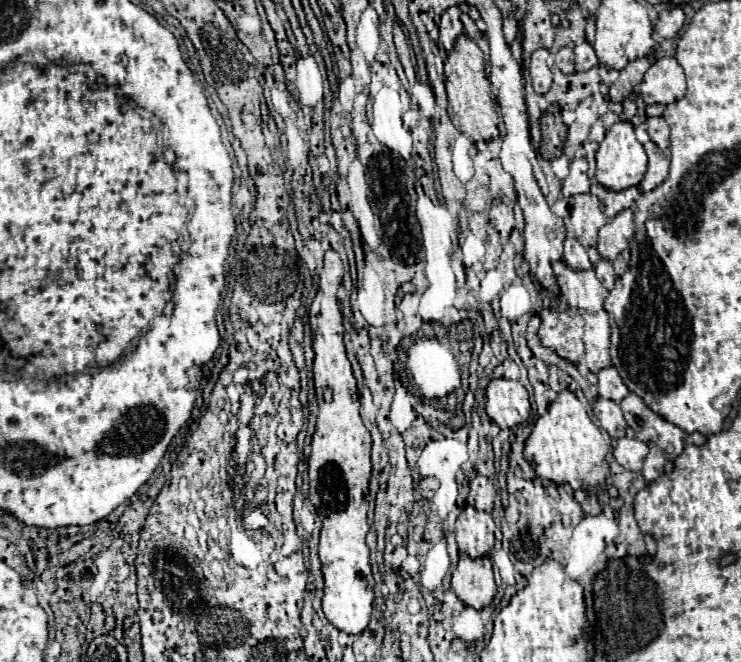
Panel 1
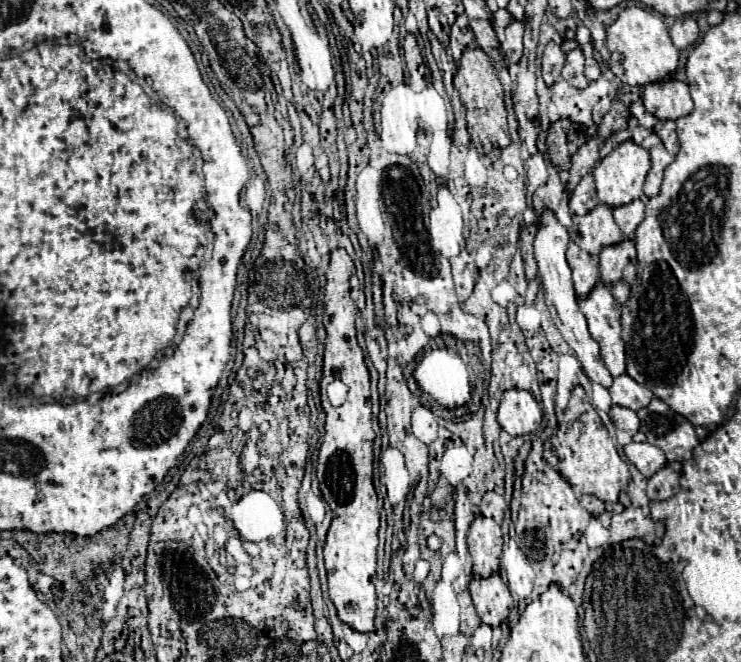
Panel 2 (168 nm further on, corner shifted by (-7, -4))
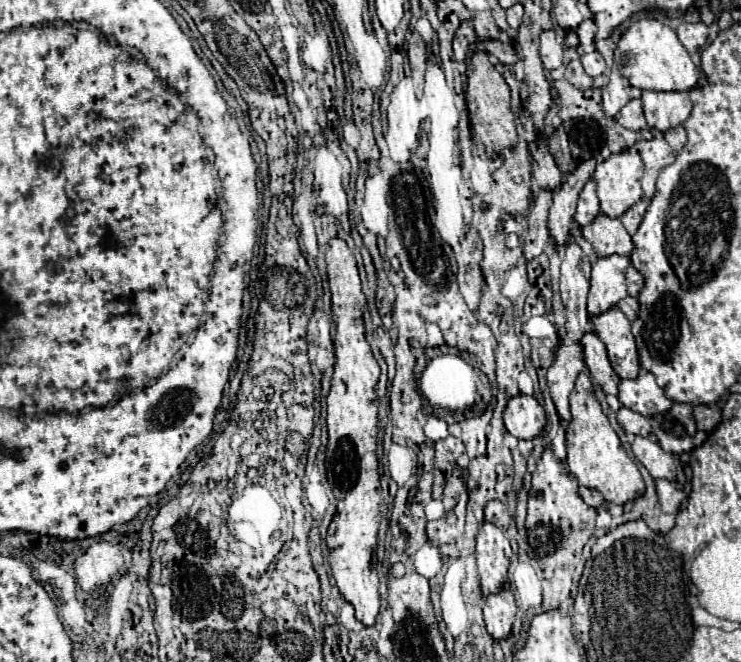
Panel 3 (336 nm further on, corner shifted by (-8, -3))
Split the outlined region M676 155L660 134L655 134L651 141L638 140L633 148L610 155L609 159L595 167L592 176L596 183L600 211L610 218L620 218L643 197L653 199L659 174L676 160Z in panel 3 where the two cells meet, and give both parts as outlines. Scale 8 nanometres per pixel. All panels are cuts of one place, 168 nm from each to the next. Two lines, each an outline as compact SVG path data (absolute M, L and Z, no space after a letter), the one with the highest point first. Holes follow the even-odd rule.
M655 134L651 141L638 140L633 148L640 154L643 161L643 176L641 177L643 196L651 200L656 191L655 185L659 174L676 160L677 153L660 134Z
M628 148L610 155L595 167L592 180L596 183L596 192L600 204L600 211L610 218L620 218L630 207L642 200L643 190L641 177L643 176L643 161L635 148Z

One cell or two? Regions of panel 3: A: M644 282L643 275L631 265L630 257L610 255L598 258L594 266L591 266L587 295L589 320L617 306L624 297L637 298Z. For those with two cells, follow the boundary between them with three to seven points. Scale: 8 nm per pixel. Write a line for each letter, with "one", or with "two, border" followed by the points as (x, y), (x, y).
A: two, border (630, 264), (625, 271), (626, 292), (628, 295)

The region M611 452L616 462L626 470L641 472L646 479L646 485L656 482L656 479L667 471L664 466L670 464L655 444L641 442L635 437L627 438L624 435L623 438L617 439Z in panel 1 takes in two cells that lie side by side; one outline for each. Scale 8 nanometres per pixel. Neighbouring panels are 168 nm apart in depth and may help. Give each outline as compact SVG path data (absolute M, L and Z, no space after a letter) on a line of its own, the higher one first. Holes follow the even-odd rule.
M624 435L623 438L617 439L611 452L614 454L613 457L616 462L626 468L626 470L641 472L644 459L649 453L649 446L648 443L641 442L635 437L627 438Z
M648 443L648 446L649 453L644 459L641 473L646 479L646 485L652 485L656 482L656 479L659 479L660 475L665 474L667 468L664 468L664 466L669 466L670 461L667 460L665 454L662 454L655 444Z

